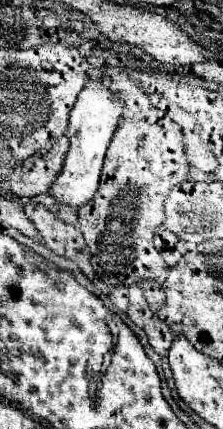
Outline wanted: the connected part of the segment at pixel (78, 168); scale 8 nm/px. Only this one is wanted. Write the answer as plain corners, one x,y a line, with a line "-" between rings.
108,79
88,81
86,87
80,91
78,101
70,113
70,123
68,123
68,131
66,131
66,135
70,139
70,149
66,151
62,171
50,185
50,195
54,197
56,203
78,209
94,197
94,193
98,189
98,181
100,181
104,153
110,145
110,139
114,135
122,109
124,109
122,101
116,99
114,93
108,89

